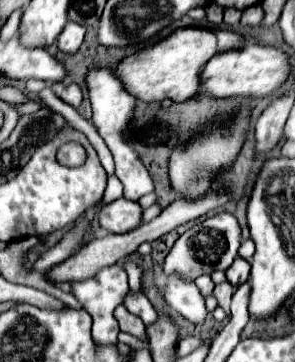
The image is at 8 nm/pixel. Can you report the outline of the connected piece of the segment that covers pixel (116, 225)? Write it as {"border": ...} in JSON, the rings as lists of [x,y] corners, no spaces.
{"border":[[[119,198],[111,204],[105,204],[99,214],[99,226],[107,232],[119,234],[119,232],[129,232],[133,228],[139,226],[139,218],[141,218],[141,206],[137,202],[129,202],[125,198]]]}

